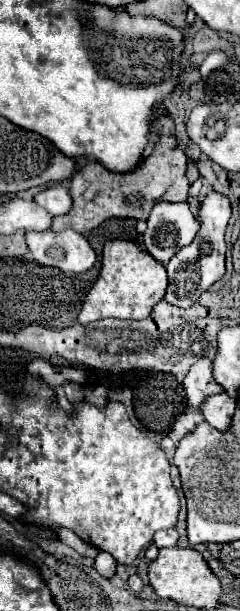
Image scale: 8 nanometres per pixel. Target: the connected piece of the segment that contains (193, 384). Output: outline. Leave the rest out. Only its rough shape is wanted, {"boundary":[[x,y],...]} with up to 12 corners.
{"boundary":[[198,359],[184,377],[188,407],[222,393],[212,379],[212,359]]}

